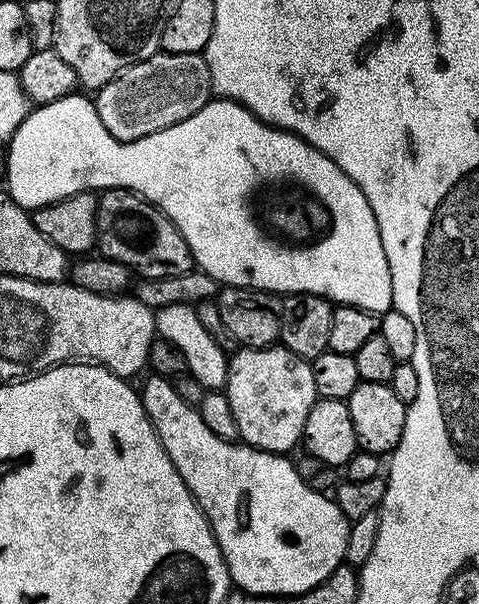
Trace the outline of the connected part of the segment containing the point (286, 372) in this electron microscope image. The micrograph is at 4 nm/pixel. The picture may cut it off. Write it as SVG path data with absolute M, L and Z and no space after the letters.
M283 346L241 347L231 353L226 395L234 409L240 440L277 454L291 453L303 441L306 418L318 399L311 363Z

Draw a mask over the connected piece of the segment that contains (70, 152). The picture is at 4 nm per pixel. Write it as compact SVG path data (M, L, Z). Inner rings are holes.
M73 94L66 98L58 98L49 104L33 107L28 116L18 126L18 130L7 141L8 148L8 185L6 191L26 210L35 210L58 202L67 196L79 192L93 190L127 190L144 197L151 204L162 209L178 226L182 238L192 251L195 267L201 272L210 274L217 285L234 288L261 288L264 292L277 294L291 294L293 292L309 292L319 296L327 296L337 305L352 304L356 308L364 308L367 312L383 314L392 308L392 275L390 266L386 262L386 250L382 250L382 238L378 234L378 222L374 218L374 210L370 210L370 202L366 202L366 194L358 190L358 186L344 173L333 160L326 158L326 154L319 152L314 146L307 144L301 136L293 132L285 132L283 128L274 128L271 124L259 120L249 108L223 98L209 100L198 114L186 118L186 122L178 122L166 130L158 130L158 134L150 134L146 138L137 140L116 140L106 126L102 126L102 118L98 118L98 110L91 99L81 94Z

